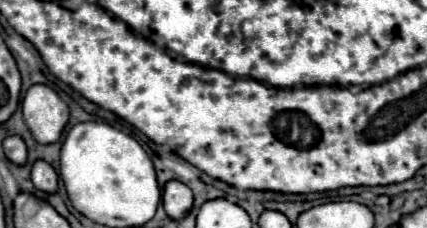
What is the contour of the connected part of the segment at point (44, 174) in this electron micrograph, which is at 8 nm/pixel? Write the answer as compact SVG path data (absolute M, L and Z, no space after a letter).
M37 160L31 168L31 180L35 184L35 188L43 190L43 192L55 192L57 184L59 184L59 176L53 170L53 166L45 160Z

